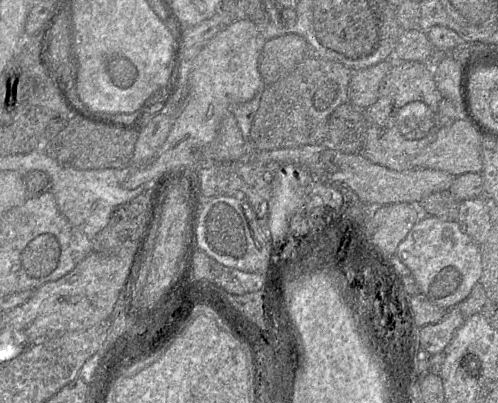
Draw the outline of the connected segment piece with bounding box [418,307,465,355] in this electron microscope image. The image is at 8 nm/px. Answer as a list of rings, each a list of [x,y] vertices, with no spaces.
[[[458,307],[446,309],[445,316],[436,324],[428,324],[418,331],[419,344],[430,355],[443,352],[465,319]]]

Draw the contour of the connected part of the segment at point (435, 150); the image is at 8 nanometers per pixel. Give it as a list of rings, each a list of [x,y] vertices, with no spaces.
[[[460,116],[451,125],[441,127],[434,141],[414,157],[413,168],[440,170],[452,176],[481,173],[481,143],[482,136]]]

